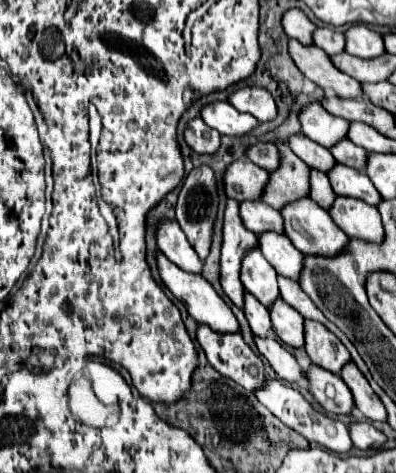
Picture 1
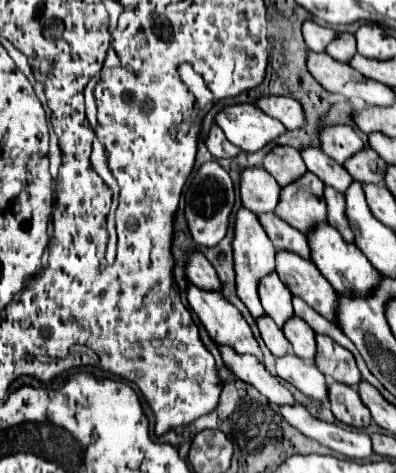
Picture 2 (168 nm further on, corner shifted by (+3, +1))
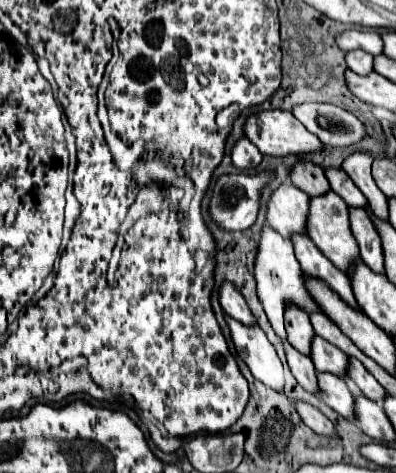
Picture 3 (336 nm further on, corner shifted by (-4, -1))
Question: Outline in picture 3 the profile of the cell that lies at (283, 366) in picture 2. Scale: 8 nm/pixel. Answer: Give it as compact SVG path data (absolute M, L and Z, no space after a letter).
M319 373L319 399L335 409L341 417L353 419L353 393L347 389L345 379L333 373Z

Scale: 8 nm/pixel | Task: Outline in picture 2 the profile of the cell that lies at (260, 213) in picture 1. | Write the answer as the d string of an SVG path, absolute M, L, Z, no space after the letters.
M266 213L258 217L260 223L264 225L268 237L272 239L272 243L276 245L276 249L280 251L292 251L308 261L312 261L310 257L310 247L308 247L308 239L304 233L300 233L298 229L294 229L292 225L284 223L280 217L276 217L274 213Z

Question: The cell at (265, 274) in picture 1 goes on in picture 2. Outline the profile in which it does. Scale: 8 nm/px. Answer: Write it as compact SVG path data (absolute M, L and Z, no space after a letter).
M270 273L260 281L258 293L260 293L260 301L262 301L264 311L274 319L274 323L278 327L284 327L284 323L294 317L292 293L280 281L280 277L276 273Z

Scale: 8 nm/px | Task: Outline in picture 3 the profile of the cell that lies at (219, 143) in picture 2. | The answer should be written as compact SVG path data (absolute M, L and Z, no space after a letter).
M245 137L239 139L231 149L231 161L237 169L257 167L261 163L261 159L263 159L263 155L259 153L259 149L255 145L251 145L251 141L247 141Z

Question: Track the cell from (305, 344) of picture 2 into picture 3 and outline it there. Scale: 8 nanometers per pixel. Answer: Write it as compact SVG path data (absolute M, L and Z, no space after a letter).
M319 335L311 341L311 361L317 371L327 371L339 377L345 377L347 373L347 355Z

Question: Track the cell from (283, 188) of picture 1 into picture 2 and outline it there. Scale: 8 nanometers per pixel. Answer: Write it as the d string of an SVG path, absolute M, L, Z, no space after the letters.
M308 171L296 183L282 187L280 203L274 213L298 231L308 233L314 225L326 221L324 183Z

